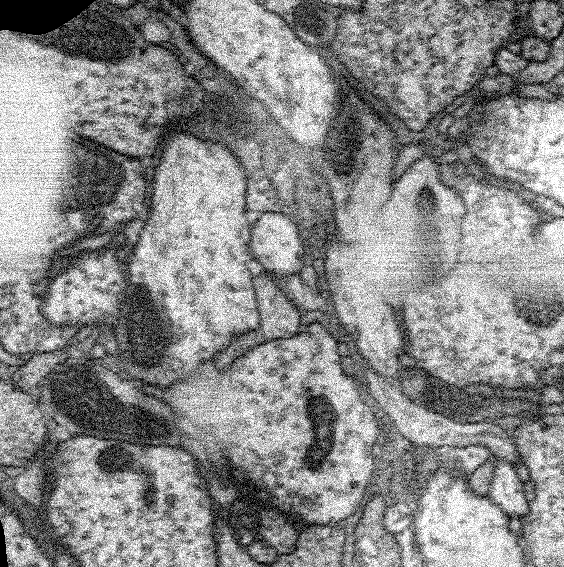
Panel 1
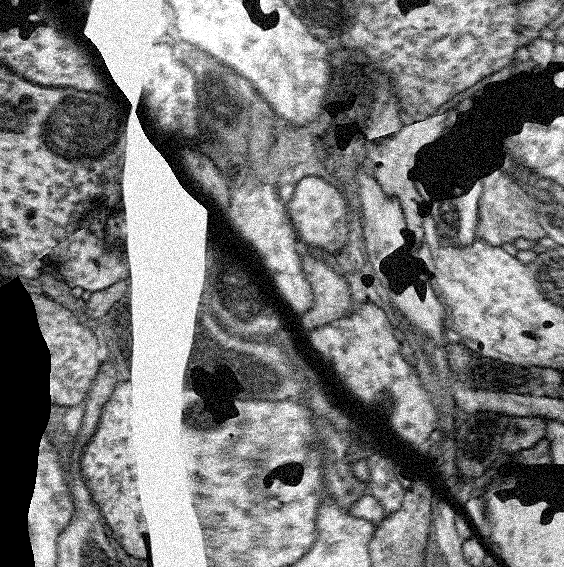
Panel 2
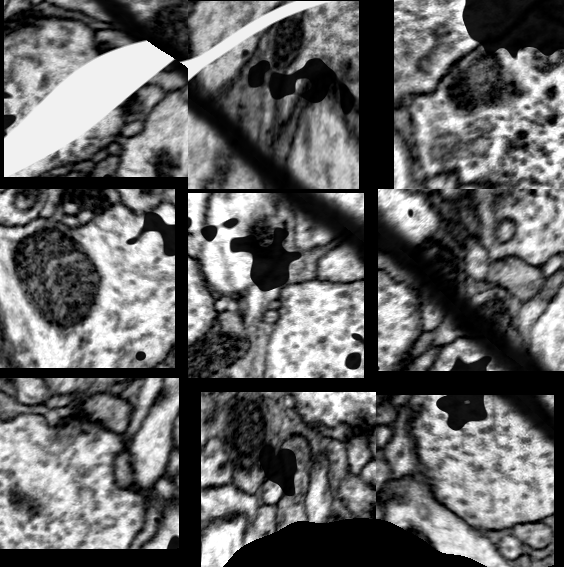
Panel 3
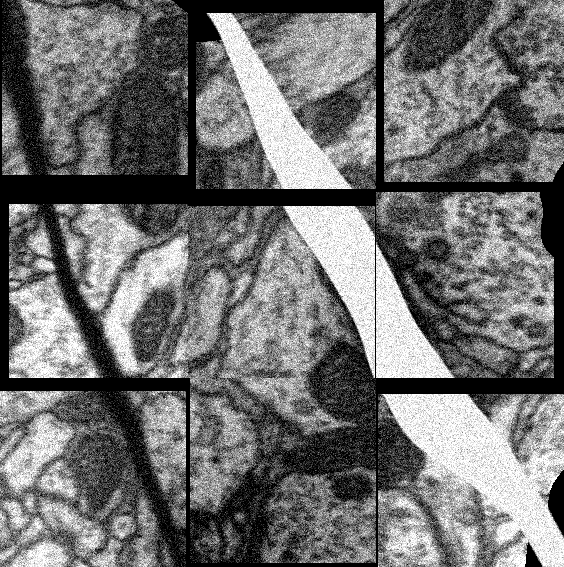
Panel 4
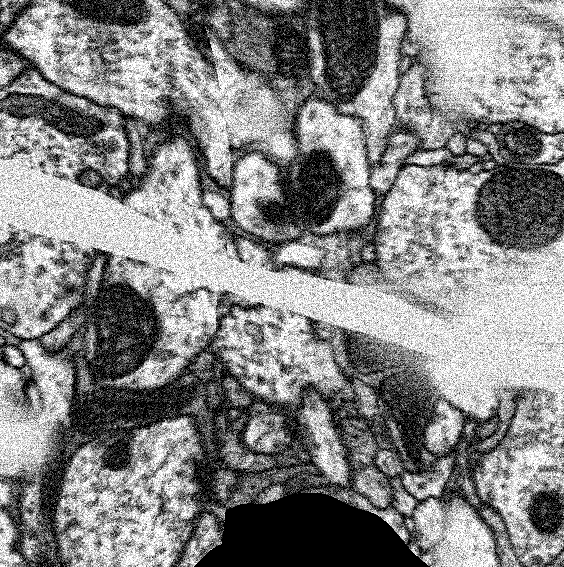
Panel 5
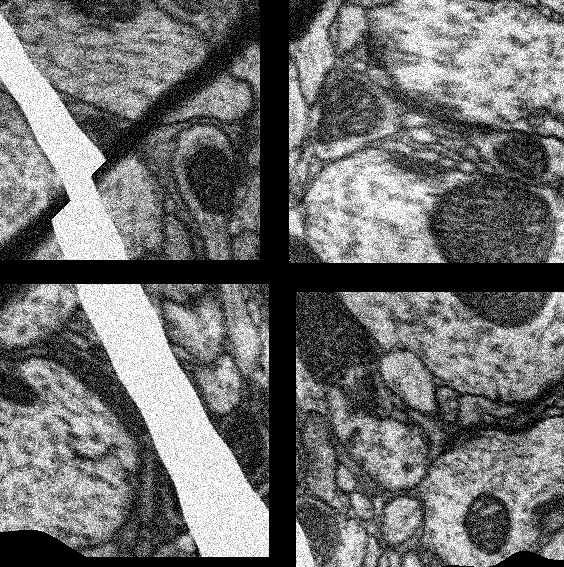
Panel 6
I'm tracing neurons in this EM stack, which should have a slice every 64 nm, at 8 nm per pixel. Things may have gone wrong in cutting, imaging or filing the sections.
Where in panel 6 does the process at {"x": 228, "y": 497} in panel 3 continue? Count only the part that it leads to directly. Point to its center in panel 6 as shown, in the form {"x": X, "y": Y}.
{"x": 363, "y": 506}

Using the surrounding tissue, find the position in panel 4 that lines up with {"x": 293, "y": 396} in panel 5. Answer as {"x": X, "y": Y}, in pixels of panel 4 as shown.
{"x": 181, "y": 511}

